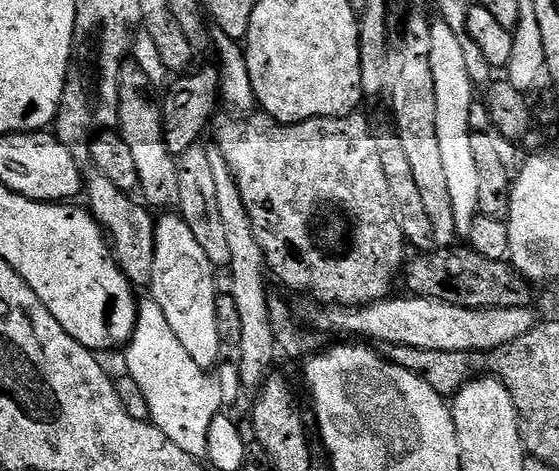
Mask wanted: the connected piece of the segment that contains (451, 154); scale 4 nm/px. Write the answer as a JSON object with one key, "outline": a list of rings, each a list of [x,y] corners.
{"outline":[[[438,19],[430,27],[431,72],[435,78],[435,122],[439,138],[439,154],[443,157],[443,171],[447,177],[447,190],[451,193],[451,210],[455,210],[455,226],[458,237],[468,237],[471,222],[479,215],[479,169],[471,151],[473,125],[473,91],[475,85],[467,70],[467,61],[459,38],[447,22]]]}

